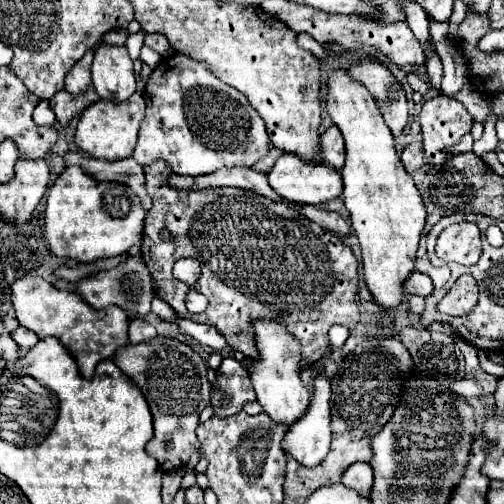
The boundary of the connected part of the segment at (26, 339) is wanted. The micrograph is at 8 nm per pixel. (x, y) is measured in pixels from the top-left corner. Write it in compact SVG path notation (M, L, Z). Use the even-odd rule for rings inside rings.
M22 327L12 331L12 339L18 343L18 347L22 351L28 351L28 349L32 349L38 343L38 337L34 333L30 333L28 329L22 329Z

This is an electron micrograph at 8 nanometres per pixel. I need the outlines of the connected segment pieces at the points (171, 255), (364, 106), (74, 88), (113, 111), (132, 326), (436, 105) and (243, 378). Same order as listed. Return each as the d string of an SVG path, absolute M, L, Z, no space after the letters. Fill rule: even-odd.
M154 161L146 169L146 189L152 197L152 209L146 215L144 235L142 235L142 259L154 279L156 295L166 301L180 317L208 323L216 327L234 351L246 357L256 357L252 321L254 319L276 319L284 323L290 333L302 343L300 365L312 365L328 353L328 329L332 325L344 325L348 331L360 321L360 311L356 303L358 287L358 263L350 247L346 247L338 235L308 221L298 209L282 201L270 201L262 195L242 191L236 187L220 187L206 191L178 191L166 185L168 165L164 161ZM162 231L172 235L172 241L162 239ZM182 257L194 257L200 261L202 275L196 289L206 295L208 309L202 315L194 315L186 309L184 297L188 285L172 275L172 267Z
M334 71L328 83L328 103L326 111L332 117L334 125L342 131L342 137L346 141L346 163L342 169L342 181L344 181L344 205L350 211L350 223L354 233L360 239L362 247L362 275L366 281L366 287L372 293L372 299L376 305L380 305L382 311L392 311L394 307L404 303L404 277L408 273L414 273L414 259L420 243L420 235L426 223L426 207L422 203L422 197L414 185L414 179L406 173L400 155L394 149L394 137L390 129L384 125L384 119L380 117L378 107L374 105L372 95L364 89L364 85L358 85L350 79L348 71Z
M88 51L80 61L78 61L78 65L74 65L72 67L72 71L68 73L68 77L66 77L66 91L68 93L72 93L72 95L78 95L80 93L80 89L84 91L86 87L90 87L92 85L92 77L90 77L90 67L92 67L92 51Z
M134 93L128 101L122 103L112 103L112 101L96 101L88 105L78 121L74 143L78 149L82 149L86 155L94 159L104 159L104 161L114 161L114 159L126 159L132 155L138 139L138 129L144 119L144 97L142 93Z
M130 317L130 323L128 323L128 339L130 339L130 343L140 343L140 341L148 341L148 339L154 339L158 333L156 333L156 329L150 325L150 323L146 323L144 319L140 319L140 317Z
M432 97L422 105L420 111L420 125L422 125L422 135L424 135L424 153L426 159L432 165L442 165L448 159L446 149L450 149L462 135L470 133L472 127L472 117L468 115L468 111L464 109L464 105L456 99L448 99L448 97Z
M226 357L218 369L218 377L212 385L210 403L214 415L224 418L242 411L242 405L254 401L256 393L250 383L248 371L234 357ZM230 395L230 403L222 405L222 399Z

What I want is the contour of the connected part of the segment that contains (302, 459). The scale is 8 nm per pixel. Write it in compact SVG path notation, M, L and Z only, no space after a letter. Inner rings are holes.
M322 369L316 373L314 379L314 391L308 405L308 413L304 413L304 417L300 417L296 425L288 427L282 439L282 451L294 457L303 466L316 467L328 455L328 449L330 449L330 381Z

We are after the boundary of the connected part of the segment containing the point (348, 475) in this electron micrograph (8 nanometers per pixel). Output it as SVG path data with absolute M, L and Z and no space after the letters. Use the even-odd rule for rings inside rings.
M356 463L356 465L350 465L344 475L342 475L342 483L350 489L354 489L356 493L360 493L362 497L368 497L370 495L370 489L372 489L372 481L374 481L374 475L372 475L372 467L368 463Z

